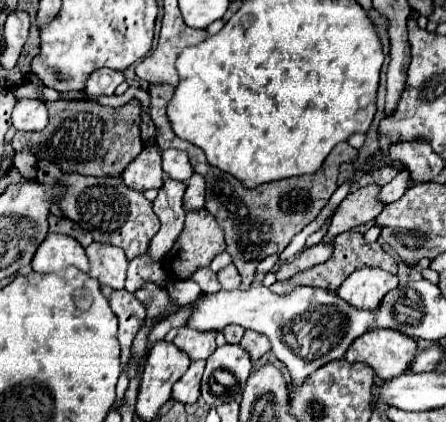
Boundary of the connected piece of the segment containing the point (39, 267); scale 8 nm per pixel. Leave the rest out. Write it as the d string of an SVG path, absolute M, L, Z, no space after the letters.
M48 233L48 237L42 241L32 259L32 269L36 273L52 273L70 265L82 271L90 269L90 261L86 257L84 247L74 237Z

